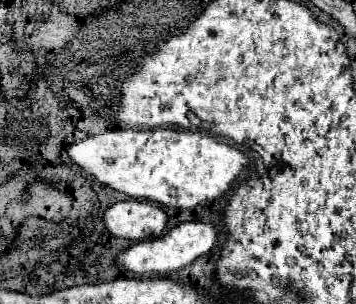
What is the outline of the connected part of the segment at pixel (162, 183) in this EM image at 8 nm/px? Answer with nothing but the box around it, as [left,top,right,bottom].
[67,130,249,208]

